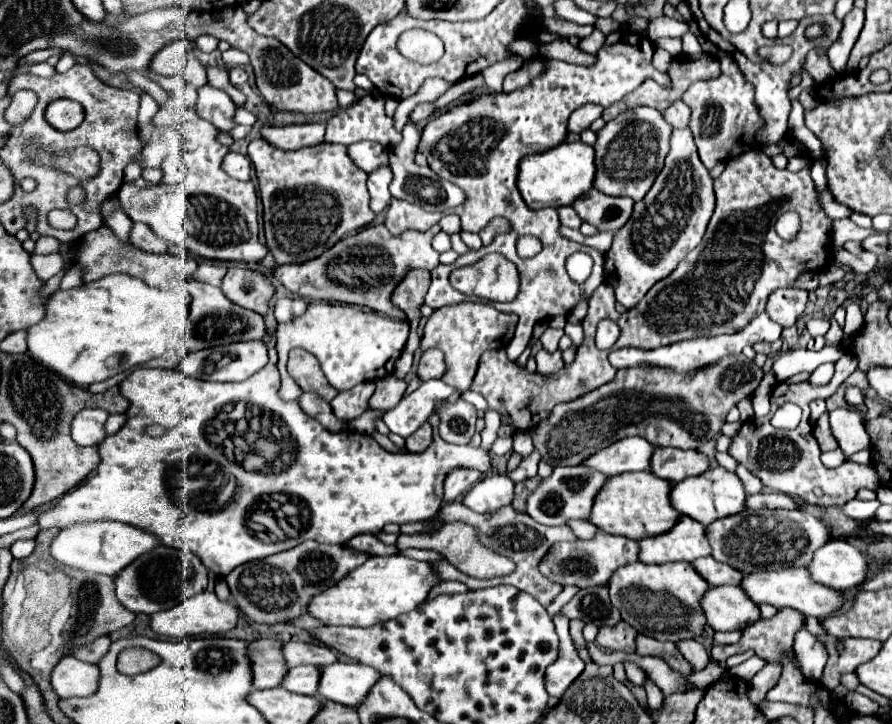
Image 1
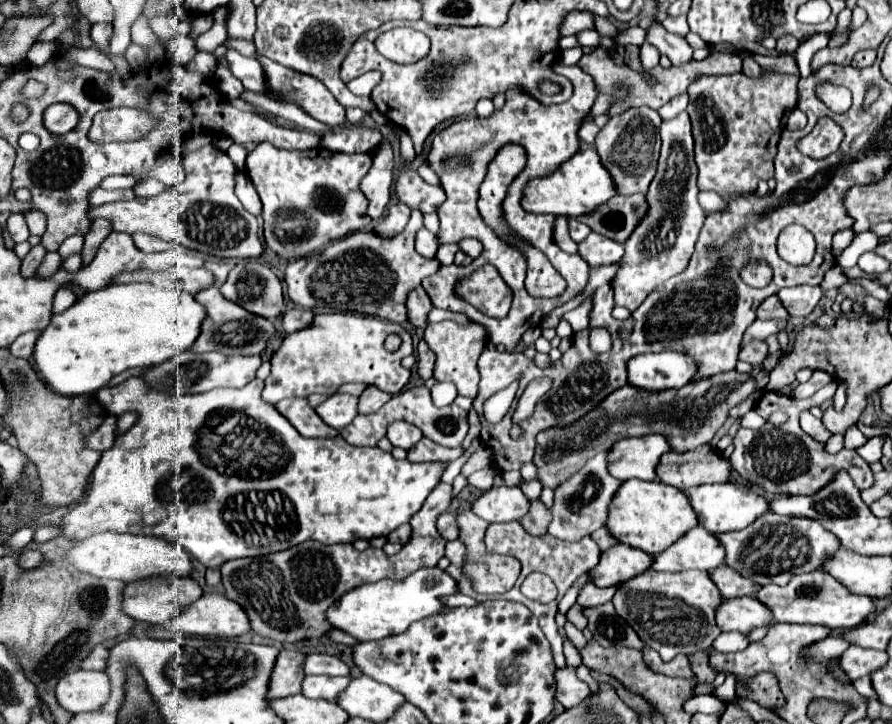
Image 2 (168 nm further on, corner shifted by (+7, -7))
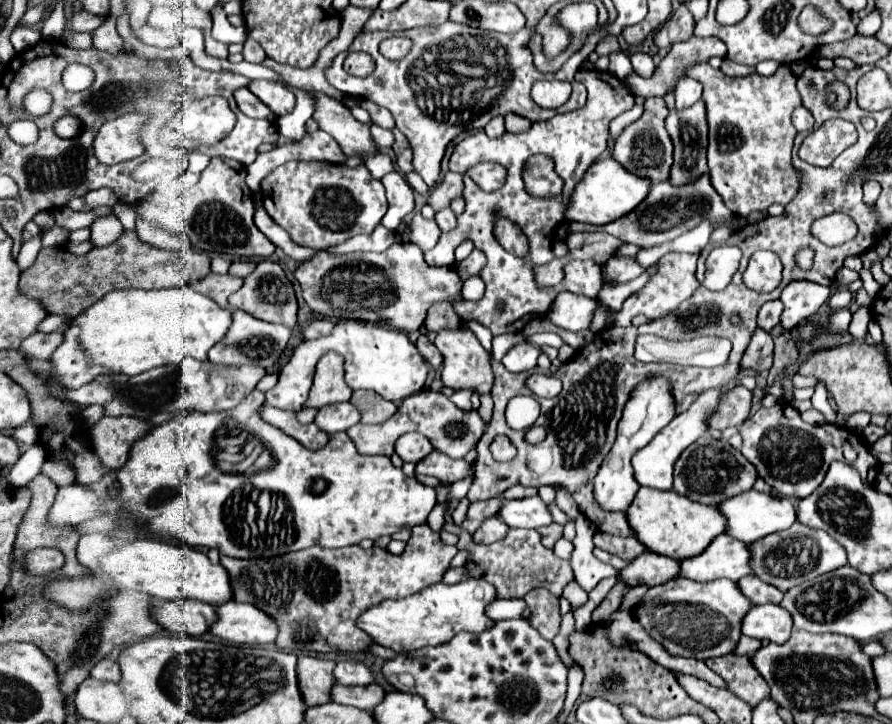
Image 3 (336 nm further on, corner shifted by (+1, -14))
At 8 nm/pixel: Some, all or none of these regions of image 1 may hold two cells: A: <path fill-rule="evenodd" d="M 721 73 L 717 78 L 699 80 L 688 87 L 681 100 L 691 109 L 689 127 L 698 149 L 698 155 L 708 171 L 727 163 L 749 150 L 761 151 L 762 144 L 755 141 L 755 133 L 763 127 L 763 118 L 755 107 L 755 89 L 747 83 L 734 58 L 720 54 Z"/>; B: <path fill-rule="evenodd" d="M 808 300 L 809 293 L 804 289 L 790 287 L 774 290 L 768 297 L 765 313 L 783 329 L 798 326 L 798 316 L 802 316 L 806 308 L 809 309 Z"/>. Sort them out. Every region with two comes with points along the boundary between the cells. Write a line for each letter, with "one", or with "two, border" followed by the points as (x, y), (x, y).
A: one
B: one

